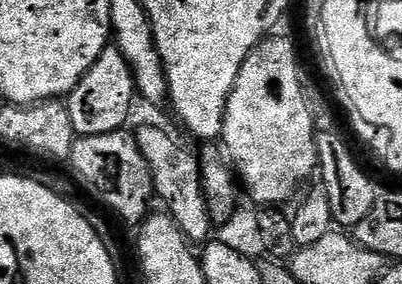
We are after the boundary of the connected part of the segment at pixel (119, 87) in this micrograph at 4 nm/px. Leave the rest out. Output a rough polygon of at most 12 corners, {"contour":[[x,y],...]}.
{"contour":[[107,48],[67,95],[78,136],[120,130],[133,69]]}

